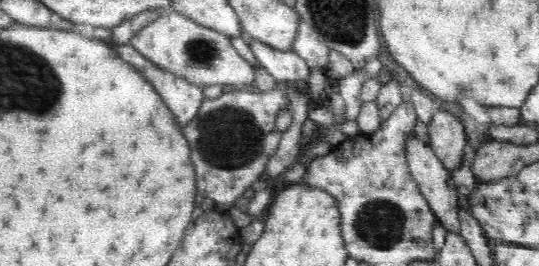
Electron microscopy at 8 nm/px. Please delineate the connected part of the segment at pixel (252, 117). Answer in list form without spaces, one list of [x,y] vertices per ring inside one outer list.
[[[274,87],[265,93],[256,93],[249,89],[234,89],[230,93],[223,92],[223,95],[217,99],[202,98],[198,114],[184,128],[184,136],[188,138],[188,144],[190,144],[190,158],[198,172],[196,186],[202,196],[211,198],[217,206],[225,208],[234,205],[234,201],[240,198],[256,180],[259,180],[260,174],[265,172],[266,162],[277,152],[283,132],[276,127],[276,116],[284,108],[290,108],[290,106],[288,106],[286,92],[280,87]]]

